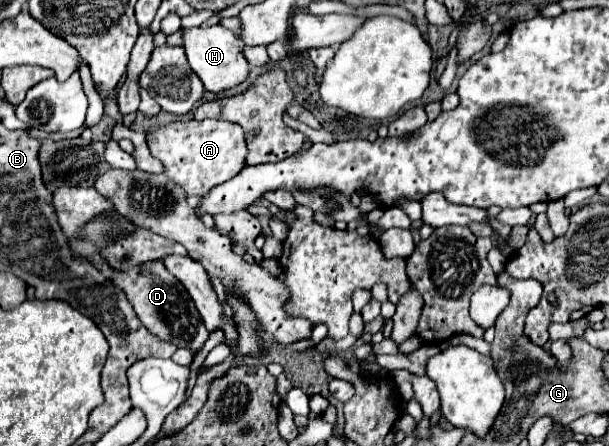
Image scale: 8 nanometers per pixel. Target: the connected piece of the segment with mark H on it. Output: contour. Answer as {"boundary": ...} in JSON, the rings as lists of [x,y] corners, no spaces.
{"boundary":[[[213,25],[213,27],[193,27],[193,29],[183,29],[185,35],[185,53],[189,59],[191,69],[199,75],[199,79],[203,81],[205,89],[211,93],[219,93],[219,91],[227,91],[233,89],[237,85],[241,85],[249,71],[251,65],[243,55],[243,45],[241,41],[235,37],[233,31],[221,27],[221,25]]]}

